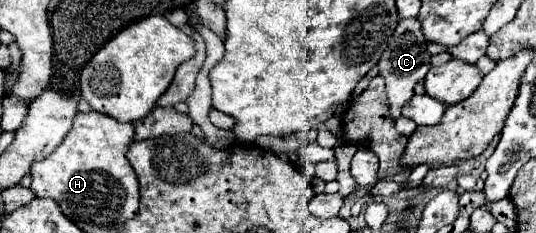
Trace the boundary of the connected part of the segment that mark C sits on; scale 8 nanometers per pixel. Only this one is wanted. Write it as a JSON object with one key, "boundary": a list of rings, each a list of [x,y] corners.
{"boundary":[[[401,19],[393,39],[389,41],[389,47],[383,51],[377,67],[379,67],[379,75],[385,79],[385,89],[387,89],[387,97],[389,97],[389,111],[393,119],[401,117],[401,109],[403,105],[413,97],[413,87],[427,75],[431,63],[429,63],[429,51],[427,51],[427,43],[425,37],[421,33],[421,23],[419,19]]]}

